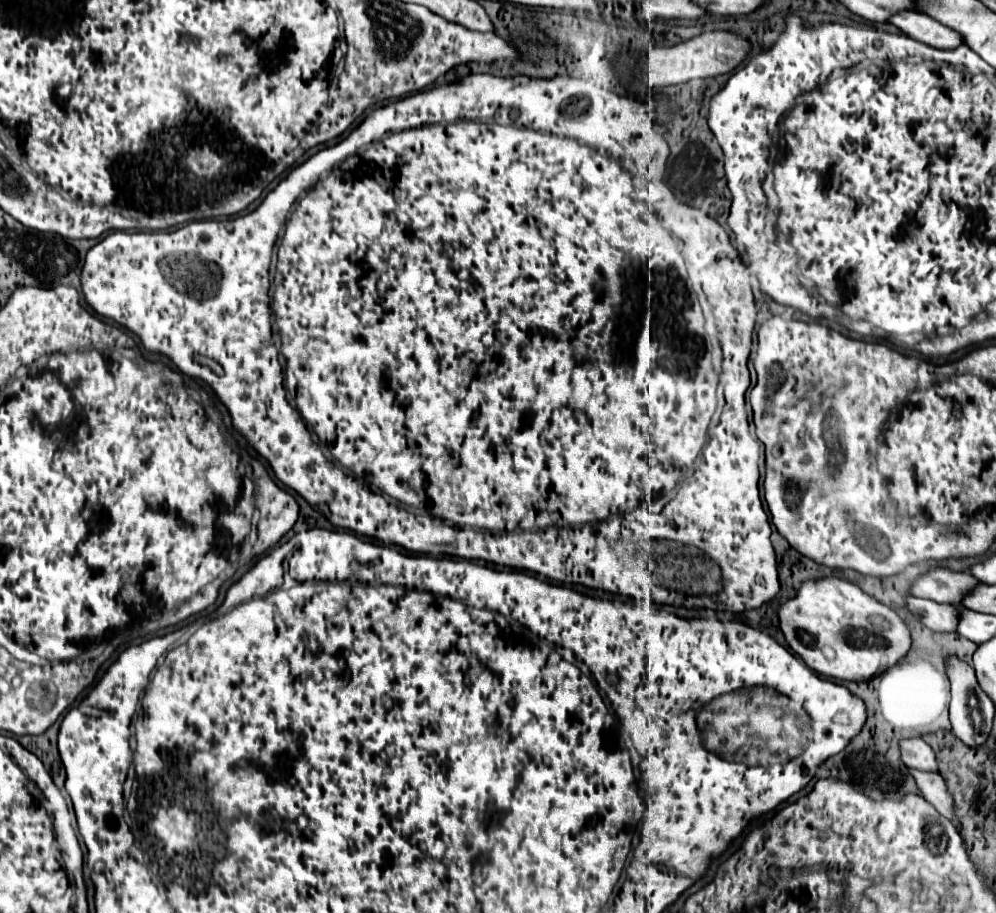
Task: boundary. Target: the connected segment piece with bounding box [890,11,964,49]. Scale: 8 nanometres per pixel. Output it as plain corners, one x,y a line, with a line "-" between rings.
902,11
902,13
896,13
890,23
896,25
908,37
920,43
926,43
934,49
956,49
964,45
964,41
960,41
960,33
952,33
952,29
948,29
946,25
940,25
940,21
924,13

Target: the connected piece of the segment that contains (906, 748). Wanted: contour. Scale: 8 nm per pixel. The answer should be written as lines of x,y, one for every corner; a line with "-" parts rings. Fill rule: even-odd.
920,737
900,741
900,751
902,751
902,761
908,767
920,769
920,771
926,771
926,773
938,773
936,755
930,749
930,745
926,745

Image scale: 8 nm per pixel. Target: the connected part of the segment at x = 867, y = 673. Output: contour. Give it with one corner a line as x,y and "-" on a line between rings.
838,577
802,583
798,595
780,609
780,629
810,669
842,681
868,681
908,655
910,629
890,607
868,597
860,587

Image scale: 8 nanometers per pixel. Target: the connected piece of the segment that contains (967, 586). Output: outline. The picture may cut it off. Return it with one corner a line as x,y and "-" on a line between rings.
936,567
914,583
912,595
936,603
962,603
966,593
970,593
978,583
980,581
976,581
976,577
968,573
956,573
950,569

